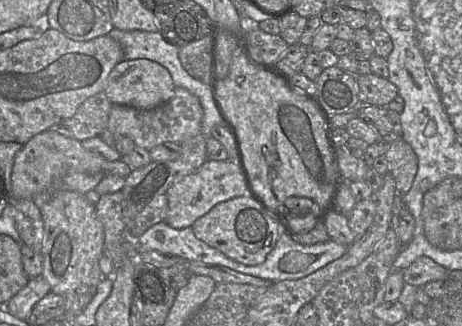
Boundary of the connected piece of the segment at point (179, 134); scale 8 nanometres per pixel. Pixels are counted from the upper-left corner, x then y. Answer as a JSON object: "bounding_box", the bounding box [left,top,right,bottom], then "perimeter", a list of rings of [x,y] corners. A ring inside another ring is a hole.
{"bounding_box":[108,87,203,151],"perimeter":[[[175,87],[173,96],[164,104],[149,110],[112,104],[108,130],[114,136],[127,136],[138,147],[148,151],[166,142],[181,144],[188,138],[202,134],[203,108],[199,99],[188,90]]]}

